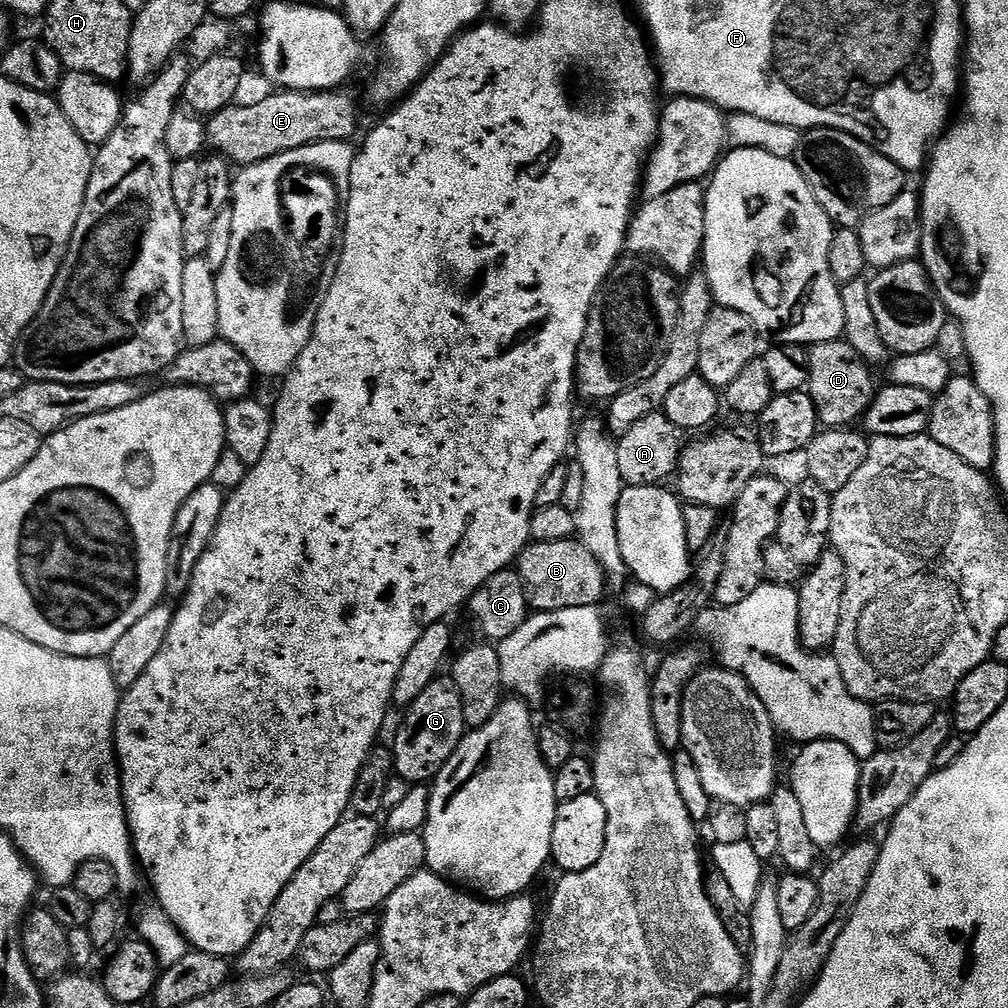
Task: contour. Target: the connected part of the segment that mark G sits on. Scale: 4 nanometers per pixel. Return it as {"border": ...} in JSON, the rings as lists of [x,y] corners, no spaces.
{"border":[[[438,678],[418,694],[413,704],[403,713],[404,721],[396,732],[396,741],[390,744],[395,775],[401,776],[412,786],[424,786],[436,779],[446,766],[450,754],[466,735],[462,714],[462,698],[458,686],[450,678]]]}

